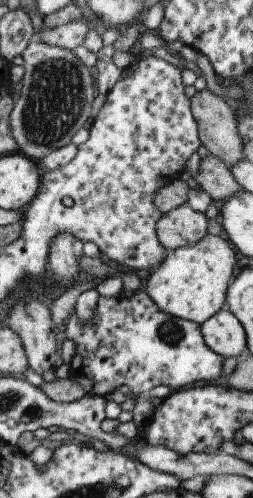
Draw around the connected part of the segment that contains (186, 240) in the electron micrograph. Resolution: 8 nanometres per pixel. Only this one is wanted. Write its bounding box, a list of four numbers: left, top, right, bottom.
[155,203,208,250]

